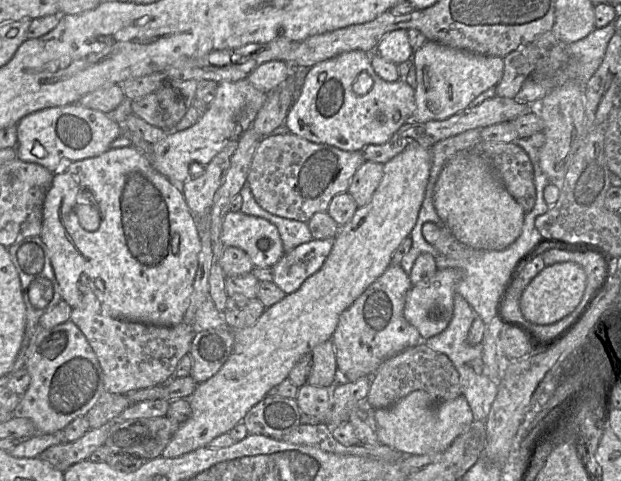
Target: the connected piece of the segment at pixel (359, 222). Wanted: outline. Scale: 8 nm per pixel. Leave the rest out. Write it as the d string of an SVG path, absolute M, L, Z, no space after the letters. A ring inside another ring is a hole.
M412 143L405 150L403 150L400 154L392 158L390 161L385 163L383 166L384 174L383 178L374 192L371 201L364 207L358 207L356 212L354 213L352 219L345 225L339 228L338 233L335 236L335 241L333 247L326 258L322 267L314 273L312 276L307 278L301 287L294 293L286 295L281 301L276 303L275 305L267 308L262 316L258 319L258 321L249 326L247 328L232 330L234 333L234 345L231 355L228 360L222 366L222 368L215 374L213 377L208 379L207 381L198 384L196 390L193 394L187 398L189 400L191 406L191 416L183 423L180 423L178 430L173 435L169 444L161 453L161 457L163 458L176 458L181 455L187 454L191 451L194 451L198 448L206 447L213 439L216 437L229 433L237 424L243 421L243 418L249 412L249 410L258 404L261 400L263 400L268 392L279 385L281 382L288 378L288 375L295 364L305 355L310 354L311 351L319 344L331 341L333 333L338 325L338 321L340 315L350 307L354 301L374 282L376 281L391 265L392 255L401 242L408 236L411 235L411 232L417 222L420 208L422 206L426 187L430 177L430 170L432 165L432 157L431 157L431 149L425 148L418 143Z

